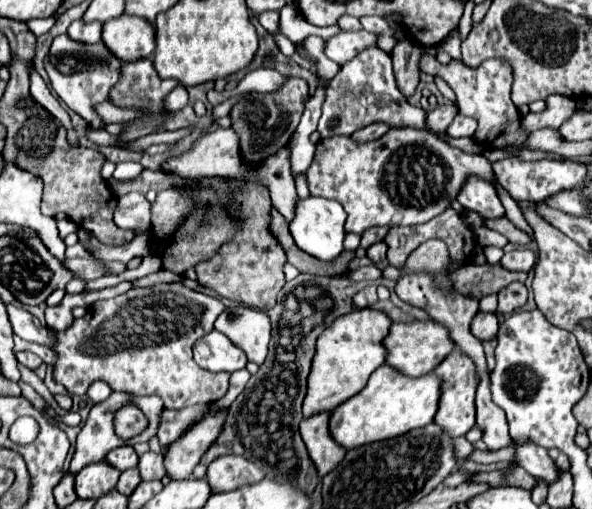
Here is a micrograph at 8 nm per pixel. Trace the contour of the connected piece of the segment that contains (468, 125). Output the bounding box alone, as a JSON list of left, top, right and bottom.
[448,114,476,138]

